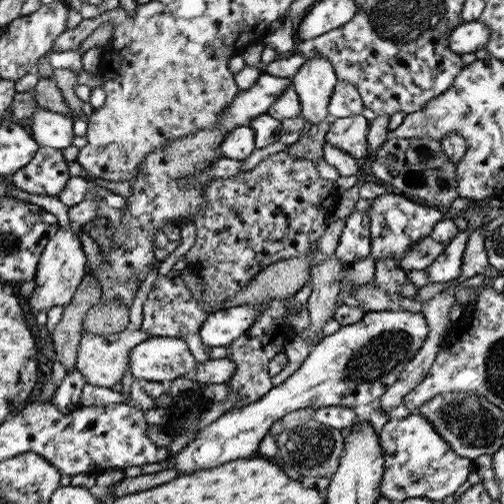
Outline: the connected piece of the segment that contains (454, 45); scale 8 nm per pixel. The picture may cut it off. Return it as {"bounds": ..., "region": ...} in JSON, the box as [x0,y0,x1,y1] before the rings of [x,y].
{"bounds":[448,21,491,57],"region":[[[482,21],[462,23],[448,37],[449,49],[459,57],[485,48],[490,40],[491,30]]]}

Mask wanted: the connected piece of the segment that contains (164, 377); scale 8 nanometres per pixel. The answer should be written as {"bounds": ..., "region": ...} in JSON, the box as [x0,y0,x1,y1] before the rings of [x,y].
{"bounds":[129,336,196,384],"region":[[[155,336],[135,346],[129,356],[136,378],[167,384],[194,370],[196,358],[181,338]]]}

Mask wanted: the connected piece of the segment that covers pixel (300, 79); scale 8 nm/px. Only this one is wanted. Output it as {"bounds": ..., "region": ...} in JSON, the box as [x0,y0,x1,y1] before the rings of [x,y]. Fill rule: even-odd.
{"bounds":[291,56,338,125],"region":[[[313,56],[306,59],[291,80],[300,100],[302,118],[314,125],[329,115],[330,96],[338,80],[325,58]]]}

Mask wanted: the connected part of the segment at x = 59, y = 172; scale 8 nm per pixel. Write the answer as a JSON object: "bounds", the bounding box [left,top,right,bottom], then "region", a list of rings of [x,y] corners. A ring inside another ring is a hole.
{"bounds":[12,147,70,196],"region":[[[40,147],[34,158],[12,176],[14,187],[28,194],[58,196],[70,179],[63,150]]]}

